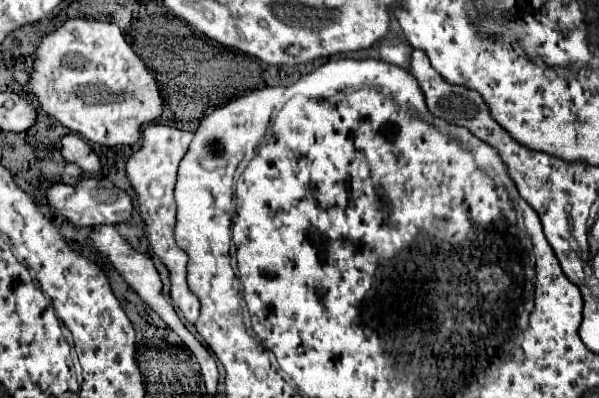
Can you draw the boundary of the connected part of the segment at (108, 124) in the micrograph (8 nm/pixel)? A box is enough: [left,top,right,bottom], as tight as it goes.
[27,18,163,146]

